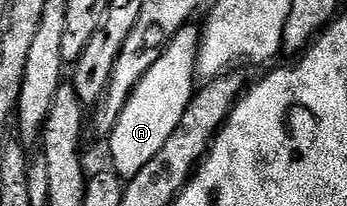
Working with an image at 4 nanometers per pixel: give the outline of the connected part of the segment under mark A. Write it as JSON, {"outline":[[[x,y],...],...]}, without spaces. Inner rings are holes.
{"outline":[[[186,26],[175,34],[175,38],[167,46],[167,50],[143,74],[139,86],[131,94],[127,106],[123,106],[123,114],[119,114],[119,122],[115,122],[115,130],[107,138],[109,152],[113,155],[112,171],[122,178],[131,178],[163,150],[167,138],[175,134],[175,126],[179,126],[179,118],[193,101],[195,77],[197,76],[197,52],[202,42],[200,27]]]}

